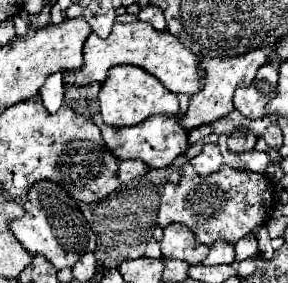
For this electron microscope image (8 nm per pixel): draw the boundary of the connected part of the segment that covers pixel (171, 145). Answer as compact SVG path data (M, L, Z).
M152 115L152 119L146 119L144 123L138 123L134 127L108 127L100 125L102 137L110 151L118 159L144 159L148 167L166 167L170 165L178 155L186 153L188 145L188 131L180 123L176 115Z

